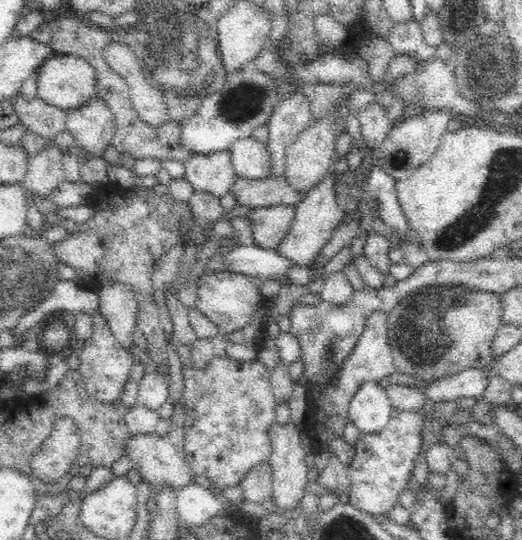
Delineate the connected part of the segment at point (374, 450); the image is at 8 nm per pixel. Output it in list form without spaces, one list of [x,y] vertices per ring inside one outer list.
[[[393,409],[391,419],[387,427],[382,432],[369,434],[360,437],[360,440],[354,445],[354,458],[351,465],[346,469],[347,476],[351,482],[350,504],[366,514],[373,517],[387,515],[394,505],[399,502],[399,493],[407,488],[407,480],[411,477],[413,471],[413,461],[421,449],[421,440],[423,433],[423,418],[421,412],[403,412]]]

